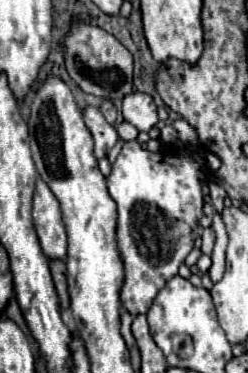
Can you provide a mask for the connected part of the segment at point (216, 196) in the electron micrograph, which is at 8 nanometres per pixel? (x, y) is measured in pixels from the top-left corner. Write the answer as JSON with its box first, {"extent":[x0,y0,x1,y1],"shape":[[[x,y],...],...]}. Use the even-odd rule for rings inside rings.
{"extent":[209,181,225,213],"shape":[[[209,181],[209,195],[211,195],[211,203],[213,203],[213,207],[215,207],[215,211],[217,213],[221,213],[223,211],[223,199],[225,199],[225,189],[219,185],[219,183],[215,183],[215,181]]]}

